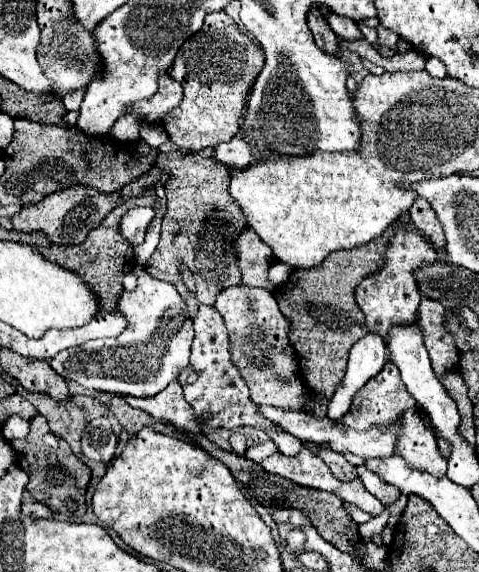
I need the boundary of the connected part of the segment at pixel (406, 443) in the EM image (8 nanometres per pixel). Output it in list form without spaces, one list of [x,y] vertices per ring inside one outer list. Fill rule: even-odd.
[[[415,408],[401,414],[401,430],[403,434],[395,450],[401,452],[415,468],[421,468],[433,476],[443,476],[447,470],[447,460],[437,452],[435,434],[425,426]]]

